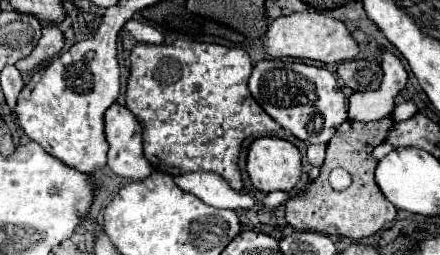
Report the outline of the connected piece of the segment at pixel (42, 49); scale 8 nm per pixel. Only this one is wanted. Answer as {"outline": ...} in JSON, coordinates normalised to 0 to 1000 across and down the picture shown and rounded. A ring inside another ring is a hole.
{"outline":[[[100,94],[95,149],[86,157],[82,188],[73,196],[68,220],[41,235],[36,267],[45,282],[77,282],[82,267],[95,267],[100,243],[127,227],[141,188],[145,188],[145,133],[136,125],[136,110],[123,94]]]}

